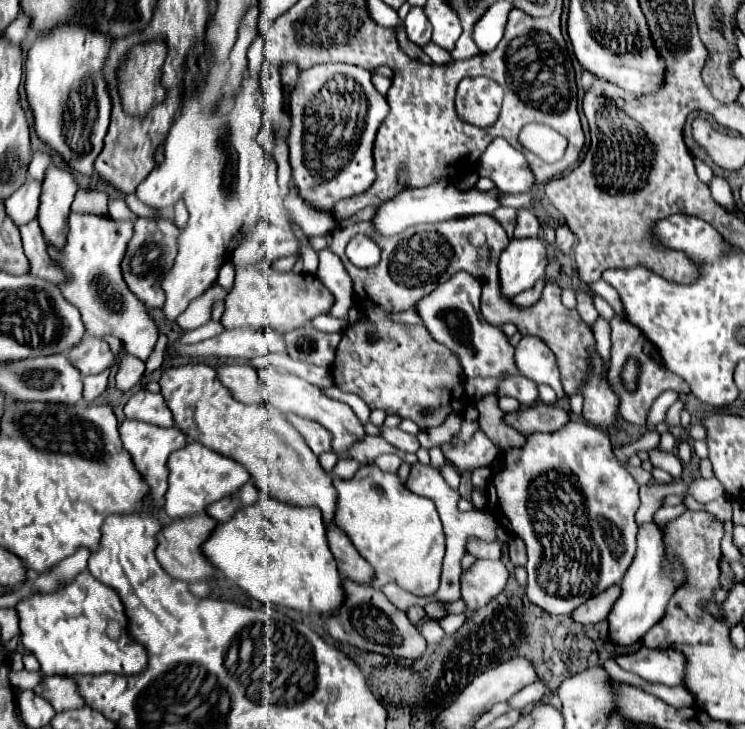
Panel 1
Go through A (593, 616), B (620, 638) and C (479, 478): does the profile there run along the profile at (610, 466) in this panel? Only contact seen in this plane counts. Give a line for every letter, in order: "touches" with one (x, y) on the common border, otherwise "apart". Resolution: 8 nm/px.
A: touches (594, 596)
B: touches (633, 555)
C: touches (489, 479)

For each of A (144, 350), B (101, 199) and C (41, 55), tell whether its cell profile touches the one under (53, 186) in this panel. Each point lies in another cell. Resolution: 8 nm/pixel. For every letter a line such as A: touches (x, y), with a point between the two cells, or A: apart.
A: touches (66, 236)
B: touches (74, 198)
C: touches (71, 170)

